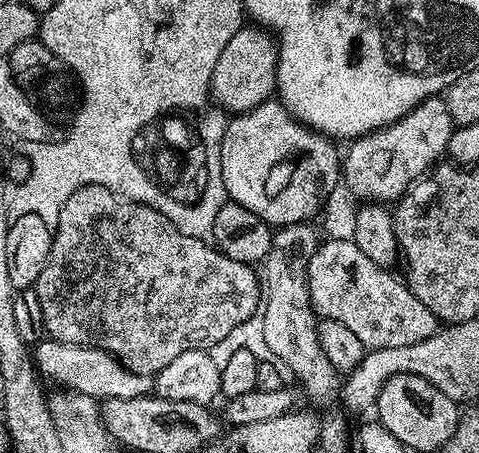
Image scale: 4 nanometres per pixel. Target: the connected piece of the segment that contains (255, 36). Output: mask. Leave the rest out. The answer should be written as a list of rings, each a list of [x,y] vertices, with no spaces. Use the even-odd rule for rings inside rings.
[[[254,23],[243,24],[236,35],[228,39],[228,47],[224,47],[216,71],[212,71],[210,97],[220,108],[227,109],[227,114],[246,113],[252,107],[271,100],[277,74],[278,42],[274,34]]]

